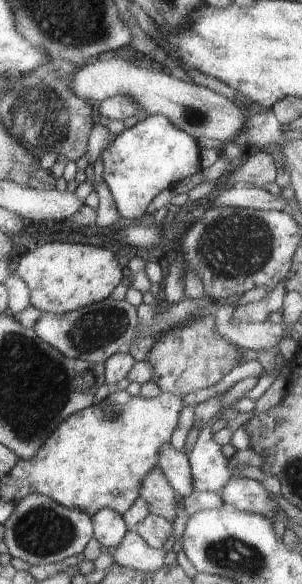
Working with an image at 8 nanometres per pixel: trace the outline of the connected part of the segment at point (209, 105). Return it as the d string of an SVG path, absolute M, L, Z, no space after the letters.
M102 53L94 60L80 65L69 82L69 88L75 96L96 104L113 96L129 96L135 102L143 104L143 112L147 117L167 116L171 124L175 124L194 139L215 138L225 143L238 141L247 122L248 114L230 98L207 87L183 82L173 77L166 69L157 71L141 68L137 63L127 62L125 58L114 53Z

